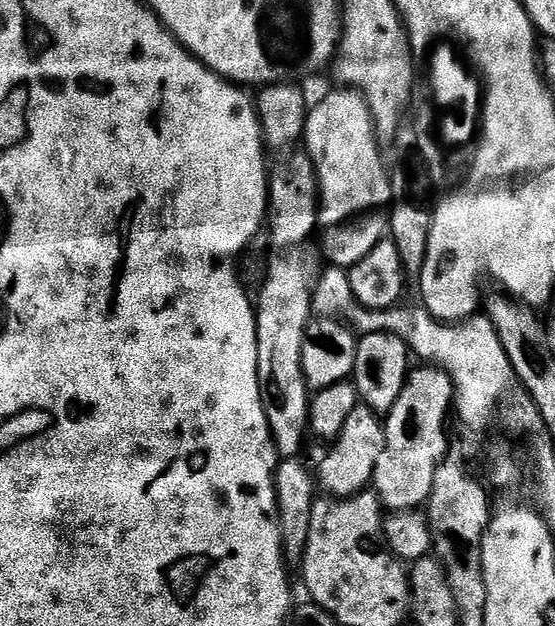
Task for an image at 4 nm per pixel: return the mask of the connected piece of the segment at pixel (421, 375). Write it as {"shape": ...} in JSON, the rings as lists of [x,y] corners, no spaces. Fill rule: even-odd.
{"shape":[[[436,366],[414,367],[405,377],[405,385],[395,402],[395,406],[384,417],[385,452],[377,459],[377,469],[373,471],[373,484],[381,503],[390,513],[411,512],[428,505],[429,495],[435,486],[435,476],[441,463],[445,461],[451,447],[449,436],[445,433],[445,423],[451,420],[451,409],[455,404],[453,379]]]}

